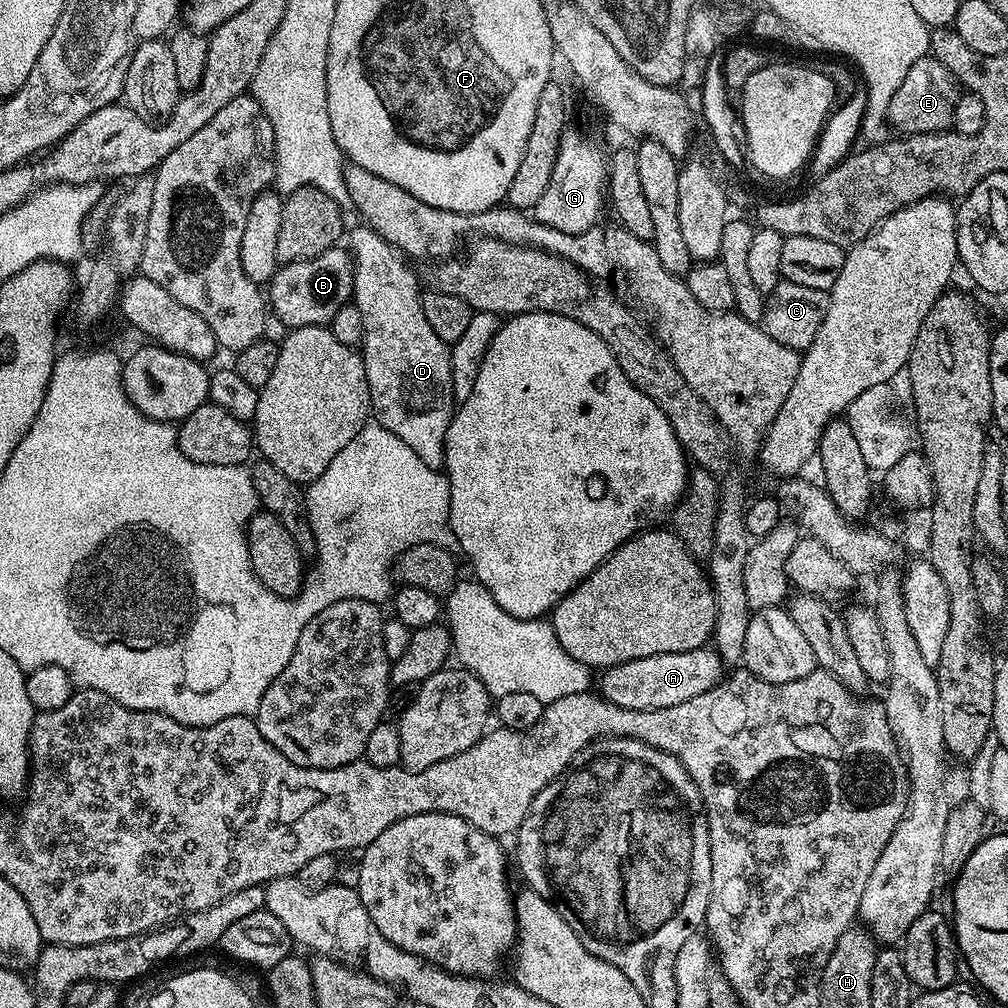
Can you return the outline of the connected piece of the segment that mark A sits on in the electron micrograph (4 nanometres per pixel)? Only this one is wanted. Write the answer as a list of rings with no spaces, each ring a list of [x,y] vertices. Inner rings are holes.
[[[705,646],[690,651],[676,651],[670,654],[650,655],[649,658],[632,659],[616,667],[605,669],[598,682],[599,693],[612,705],[623,709],[642,710],[665,709],[688,702],[704,694],[714,685],[721,683],[724,673],[723,660],[715,649]]]

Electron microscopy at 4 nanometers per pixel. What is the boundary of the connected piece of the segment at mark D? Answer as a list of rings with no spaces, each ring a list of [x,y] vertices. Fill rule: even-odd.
[[[359,227],[352,232],[352,248],[350,247],[352,294],[358,310],[362,310],[362,355],[375,423],[402,438],[402,442],[406,442],[406,446],[410,446],[410,450],[414,450],[414,454],[418,454],[418,458],[426,462],[426,466],[443,469],[446,430],[458,404],[450,374],[449,345],[444,344],[442,338],[434,334],[430,322],[426,322],[426,314],[422,314],[420,305],[422,288],[421,285],[416,285],[415,274],[404,265],[405,257],[386,243],[373,228]]]

